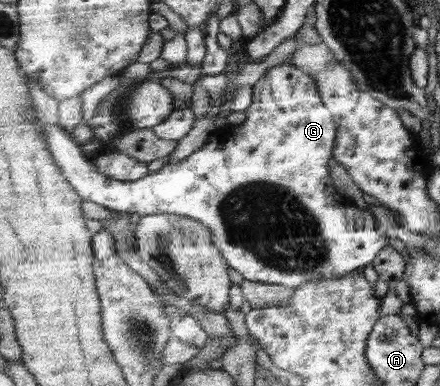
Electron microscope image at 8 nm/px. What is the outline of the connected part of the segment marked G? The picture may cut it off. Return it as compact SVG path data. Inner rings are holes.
M290 63L280 64L280 66L270 68L270 70L253 85L252 106L246 111L246 119L243 123L231 127L225 126L218 128L210 137L209 143L206 144L206 146L184 159L184 161L174 164L168 162L161 169L148 173L144 178L132 182L122 182L121 180L113 179L108 175L102 174L102 171L97 169L96 162L94 162L93 159L88 159L84 152L82 152L82 145L79 144L78 140L74 137L74 134L70 134L70 132L68 132L66 128L62 128L60 124L44 124L44 122L40 122L36 104L32 104L30 115L32 115L32 121L34 121L34 123L38 123L38 125L44 127L46 143L48 143L48 149L50 149L52 157L56 159L56 163L58 163L58 166L62 169L62 173L64 173L66 178L68 178L68 181L72 183L72 187L78 192L78 195L82 197L83 202L94 202L104 206L104 208L107 208L108 210L116 211L118 213L124 212L129 214L134 212L141 215L141 217L152 216L154 214L177 214L178 216L194 218L194 220L202 222L204 226L210 227L212 234L214 234L215 246L222 250L222 254L224 254L224 258L228 260L230 266L238 270L238 272L241 272L246 280L297 289L302 285L306 285L306 283L345 277L346 274L358 270L360 266L365 267L368 266L368 264L372 265L380 252L384 250L384 246L388 246L388 237L377 229L377 222L373 214L368 211L367 208L359 208L354 205L350 199L347 197L345 198L336 191L336 186L334 186L334 180L330 178L330 170L328 167L328 162L330 162L334 156L338 136L336 118L331 112L331 109L327 107L324 100L322 100L318 82L314 80L314 77L304 73L302 69L298 69L296 66L291 66Z

